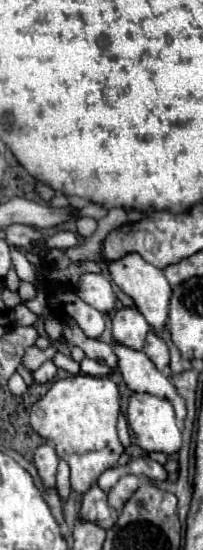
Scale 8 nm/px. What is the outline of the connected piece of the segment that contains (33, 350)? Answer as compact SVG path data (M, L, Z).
M32 345L32 347L26 349L26 353L24 353L24 357L22 357L22 365L24 365L28 371L36 371L44 361L50 361L50 359L54 357L54 353L56 353L56 349L54 349L52 345L50 345L48 349L40 349L40 347Z

